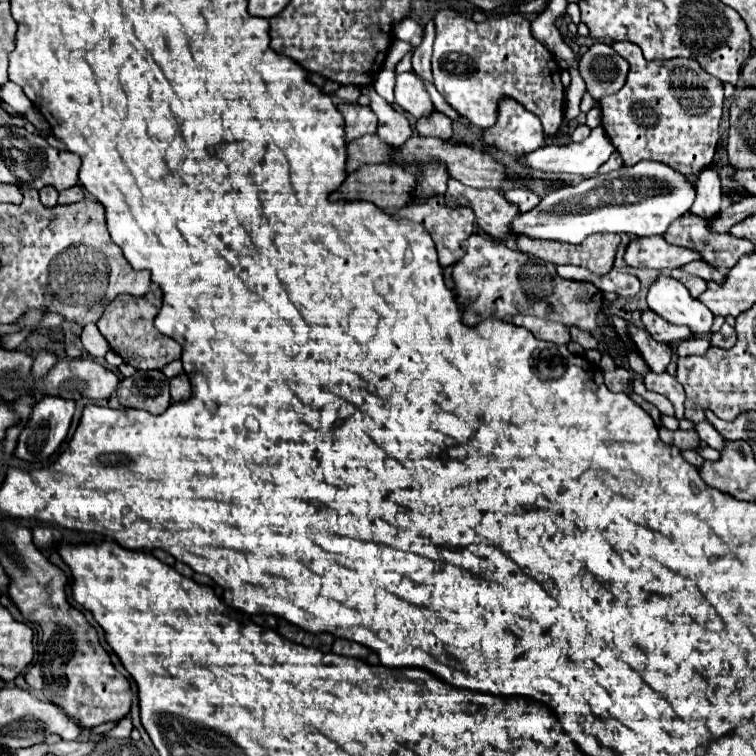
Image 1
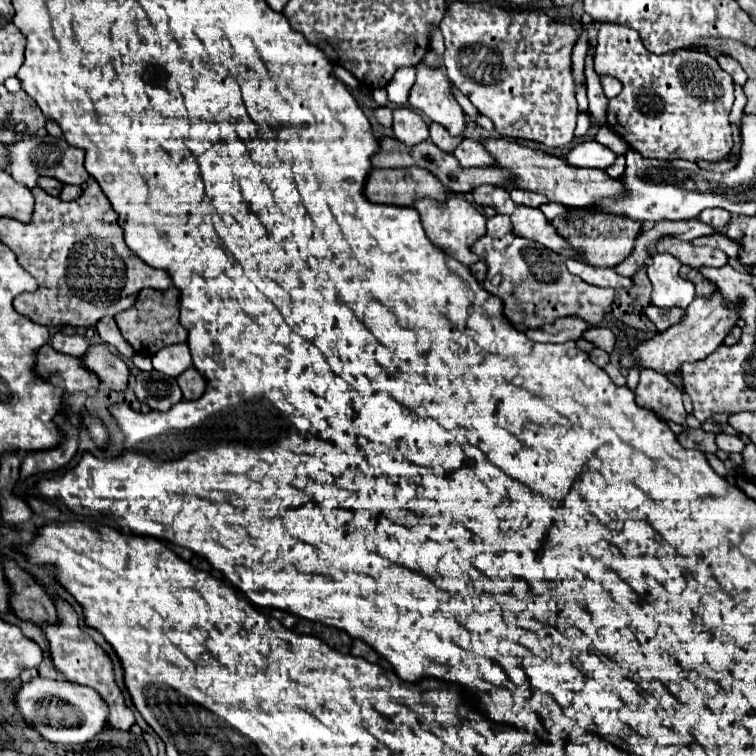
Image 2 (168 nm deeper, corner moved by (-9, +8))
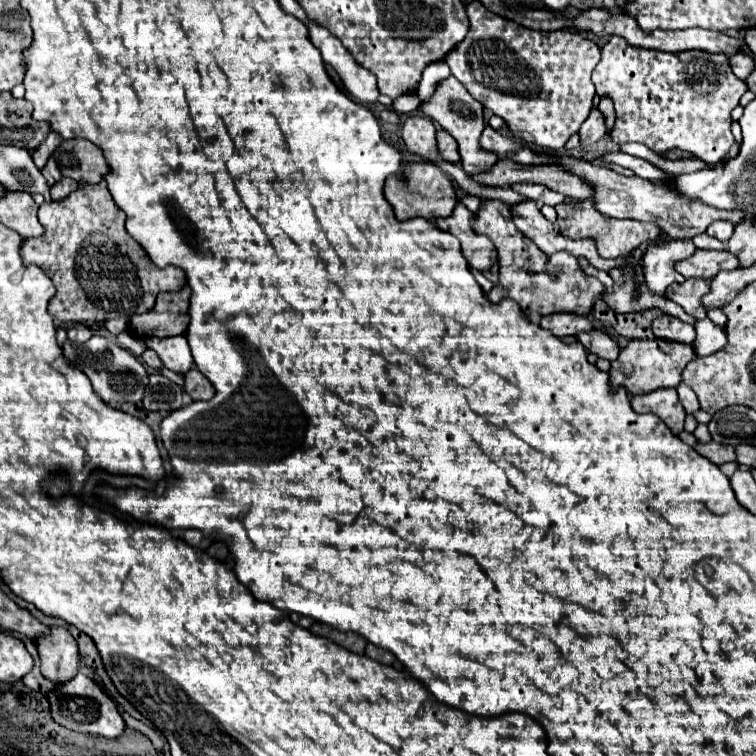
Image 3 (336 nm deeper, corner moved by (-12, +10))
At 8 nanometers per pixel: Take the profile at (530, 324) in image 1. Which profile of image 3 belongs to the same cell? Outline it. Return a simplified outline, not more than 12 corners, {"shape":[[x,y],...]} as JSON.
{"shape":[[576,314],[542,316],[540,326],[554,336],[590,332],[592,324]]}

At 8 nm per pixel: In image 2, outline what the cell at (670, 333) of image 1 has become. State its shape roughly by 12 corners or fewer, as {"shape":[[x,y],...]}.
{"shape":[[647,308],[647,318],[665,332],[677,324],[685,310]]}

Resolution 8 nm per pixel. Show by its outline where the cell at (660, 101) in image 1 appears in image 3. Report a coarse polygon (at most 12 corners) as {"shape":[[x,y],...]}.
{"shape":[[604,44],[614,144],[718,164],[748,90],[728,56]]}

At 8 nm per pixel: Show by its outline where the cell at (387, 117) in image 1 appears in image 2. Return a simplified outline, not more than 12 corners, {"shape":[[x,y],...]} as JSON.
{"shape":[[393,108],[393,134],[407,146],[429,138],[427,122]]}

